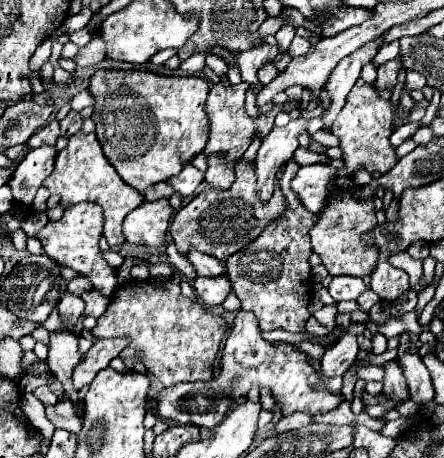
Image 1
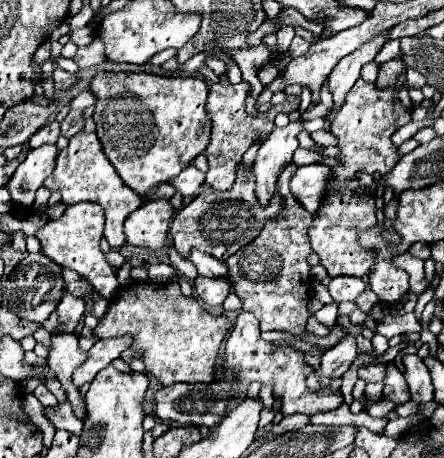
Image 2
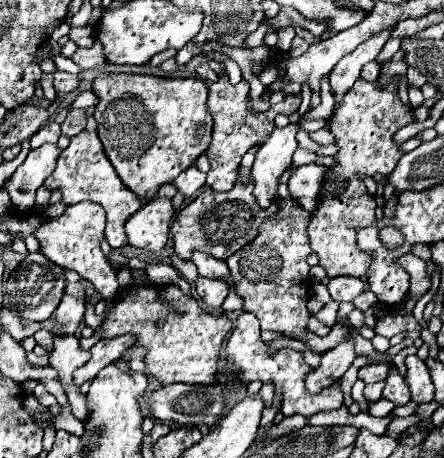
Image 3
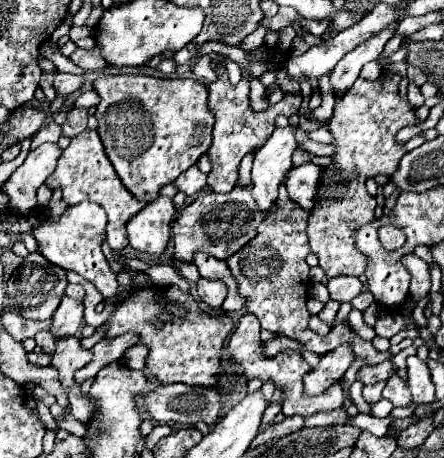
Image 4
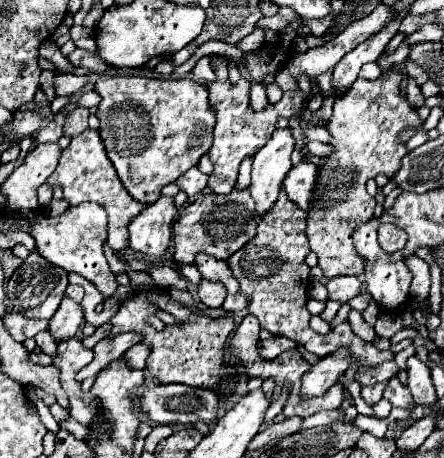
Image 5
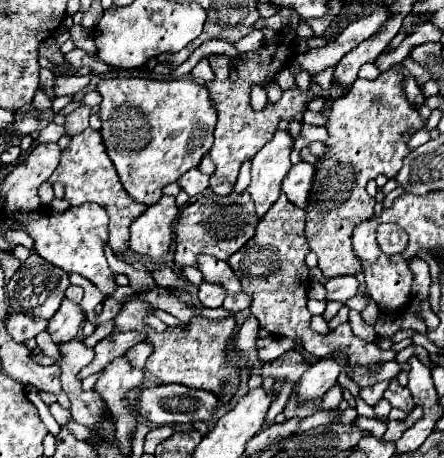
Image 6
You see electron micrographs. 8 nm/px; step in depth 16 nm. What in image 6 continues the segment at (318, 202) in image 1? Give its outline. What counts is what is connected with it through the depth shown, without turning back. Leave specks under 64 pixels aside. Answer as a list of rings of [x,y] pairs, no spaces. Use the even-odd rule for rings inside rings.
[[[298,162],[298,164],[294,164],[294,168],[290,168],[288,176],[284,176],[284,180],[282,180],[282,192],[298,208],[306,208],[308,184],[312,184],[312,168],[314,168],[314,164]]]

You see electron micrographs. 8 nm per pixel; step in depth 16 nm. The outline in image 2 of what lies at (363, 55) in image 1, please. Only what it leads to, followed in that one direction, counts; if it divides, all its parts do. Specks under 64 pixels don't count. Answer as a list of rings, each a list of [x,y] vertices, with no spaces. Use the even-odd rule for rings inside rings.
[[[388,30],[374,36],[372,40],[364,42],[360,48],[356,48],[352,54],[344,56],[336,68],[332,70],[332,74],[328,76],[328,84],[330,84],[330,92],[334,96],[334,108],[330,112],[330,116],[324,120],[326,126],[330,124],[332,116],[336,116],[340,104],[344,104],[344,96],[350,92],[350,88],[354,86],[354,82],[360,78],[360,70],[364,64],[372,62],[376,58],[376,54],[382,50],[382,46],[388,40]]]

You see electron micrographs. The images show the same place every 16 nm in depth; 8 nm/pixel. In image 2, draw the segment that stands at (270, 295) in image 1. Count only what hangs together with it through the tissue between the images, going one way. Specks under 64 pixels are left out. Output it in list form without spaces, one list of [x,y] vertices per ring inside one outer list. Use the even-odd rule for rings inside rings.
[[[290,164],[284,170],[284,176],[280,176],[278,192],[284,198],[282,212],[272,220],[268,220],[262,226],[262,234],[256,236],[242,250],[232,254],[226,260],[226,264],[230,270],[234,292],[244,302],[242,310],[252,312],[260,320],[262,330],[280,330],[303,336],[305,341],[325,352],[339,343],[348,332],[339,324],[336,324],[325,337],[318,337],[306,330],[306,322],[310,318],[306,304],[310,300],[310,286],[312,286],[310,266],[306,262],[306,258],[312,254],[308,240],[308,224],[312,222],[314,214],[300,208],[292,192],[288,192],[288,180],[292,178],[292,172],[296,172],[296,168],[298,168],[296,164]]]

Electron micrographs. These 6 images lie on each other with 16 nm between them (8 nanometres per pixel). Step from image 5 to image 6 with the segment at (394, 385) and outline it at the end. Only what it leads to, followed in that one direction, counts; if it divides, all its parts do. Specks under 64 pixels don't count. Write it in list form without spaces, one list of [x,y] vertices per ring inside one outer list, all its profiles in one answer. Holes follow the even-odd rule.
[[[390,380],[390,386],[384,392],[384,398],[392,404],[392,408],[400,408],[404,412],[412,412],[414,410],[414,400],[412,400],[408,388],[402,388],[398,384],[398,380]]]

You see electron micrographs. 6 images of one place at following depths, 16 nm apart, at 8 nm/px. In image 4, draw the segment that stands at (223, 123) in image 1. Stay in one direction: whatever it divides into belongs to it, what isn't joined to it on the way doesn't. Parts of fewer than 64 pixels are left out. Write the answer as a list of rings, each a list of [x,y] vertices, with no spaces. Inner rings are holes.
[[[270,46],[268,48],[268,56],[264,60],[250,60],[250,72],[246,76],[246,72],[242,70],[242,80],[238,84],[230,84],[228,80],[228,72],[224,62],[218,62],[218,80],[208,84],[210,90],[210,110],[216,116],[216,124],[214,124],[214,140],[212,146],[208,150],[208,158],[212,162],[212,172],[208,174],[208,186],[214,192],[230,192],[236,186],[238,180],[238,166],[242,162],[242,158],[250,152],[256,152],[258,148],[262,148],[266,144],[266,140],[272,136],[274,128],[276,128],[276,116],[286,116],[290,118],[292,114],[298,114],[300,106],[302,106],[302,92],[286,92],[284,98],[278,104],[268,106],[264,112],[254,112],[248,104],[248,92],[250,92],[250,78],[260,80],[262,74],[266,74],[268,70],[276,70],[284,60],[286,60],[286,52]]]

